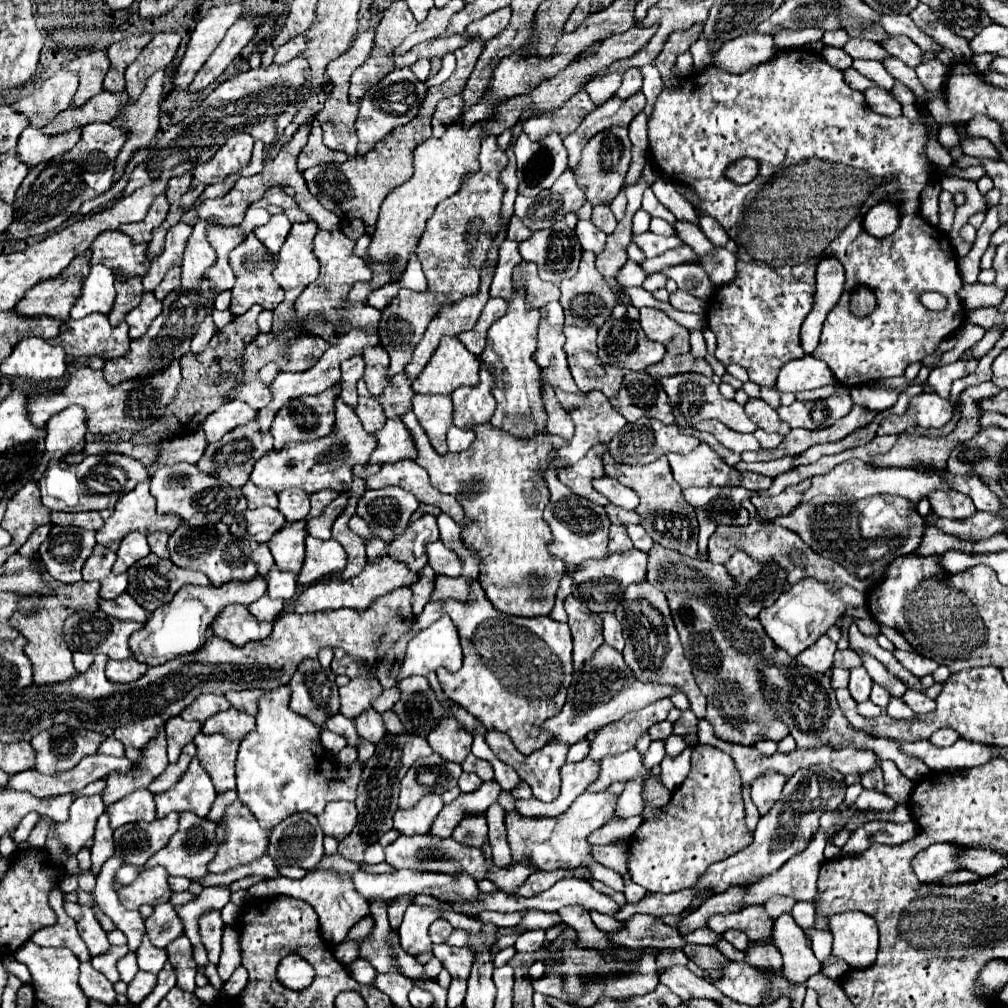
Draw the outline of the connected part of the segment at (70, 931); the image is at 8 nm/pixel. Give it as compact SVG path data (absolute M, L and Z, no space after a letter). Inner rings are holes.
M58 886L52 888L48 900L50 900L50 906L56 912L58 920L54 926L38 930L30 940L34 944L42 944L42 946L66 946L76 954L76 958L80 962L90 962L90 952L88 952L82 936L76 930L76 922L66 914L66 910L62 906L62 890Z

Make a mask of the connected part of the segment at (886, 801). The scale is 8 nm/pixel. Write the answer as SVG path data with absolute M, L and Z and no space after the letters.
M862 790L862 794L856 800L856 808L866 812L866 810L874 810L874 812L892 812L896 808L896 802L876 790Z

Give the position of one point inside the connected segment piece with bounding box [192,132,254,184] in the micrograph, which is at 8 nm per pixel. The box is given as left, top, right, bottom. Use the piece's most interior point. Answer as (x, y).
(234, 154)

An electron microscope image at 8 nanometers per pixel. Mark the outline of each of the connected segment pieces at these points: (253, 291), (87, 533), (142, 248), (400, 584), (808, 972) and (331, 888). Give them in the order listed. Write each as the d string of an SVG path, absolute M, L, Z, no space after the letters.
M248 234L246 240L230 252L230 266L236 274L236 284L232 288L232 304L230 304L230 312L234 316L248 312L254 304L260 304L266 310L274 310L284 300L282 288L272 278L272 268L274 268L272 256L254 234Z
M54 526L50 536L42 542L38 558L44 562L54 580L72 584L82 580L82 566L96 546L94 530L76 526Z
M104 230L98 234L90 246L90 264L104 264L108 268L120 268L122 270L122 280L130 276L146 276L150 264L142 264L142 256L146 256L146 244L136 244L130 236L122 234L120 230Z
M382 556L380 562L376 564L366 564L366 568L350 578L350 580L344 580L340 582L336 576L334 578L328 578L324 582L318 582L318 584L312 584L308 590L304 590L298 598L296 598L296 604L294 604L294 612L298 614L310 614L310 612L320 612L320 610L338 610L338 608L352 608L356 612L364 612L366 608L370 608L370 604L376 600L376 598L382 598L398 588L404 588L404 586L412 586L414 582L418 582L418 576L414 572L406 572L406 568L402 568L402 564L390 560L390 556Z
M780 916L774 922L774 944L778 944L782 954L784 976L788 980L798 984L820 972L820 962L808 946L808 936L792 916Z
M308 872L304 878L300 880L292 880L292 878L284 878L278 876L274 880L268 882L258 882L254 886L248 888L248 894L252 898L266 898L266 896L278 896L278 894L286 894L292 898L300 898L306 900L308 904L312 904L312 908L316 910L318 918L320 918L320 932L322 938L336 946L340 944L348 930L360 920L364 918L370 910L366 900L362 900L362 896L358 896L358 892L354 892L354 886L350 884L350 880L346 880L346 874L332 874L332 872Z

